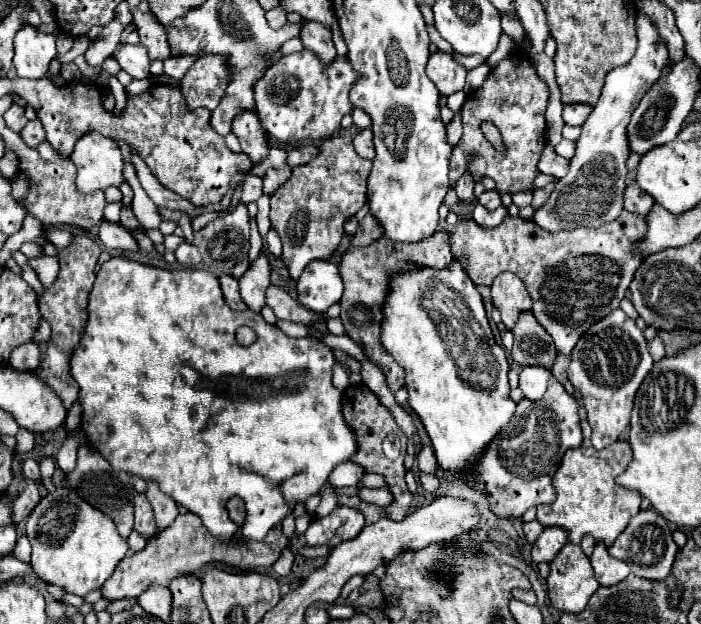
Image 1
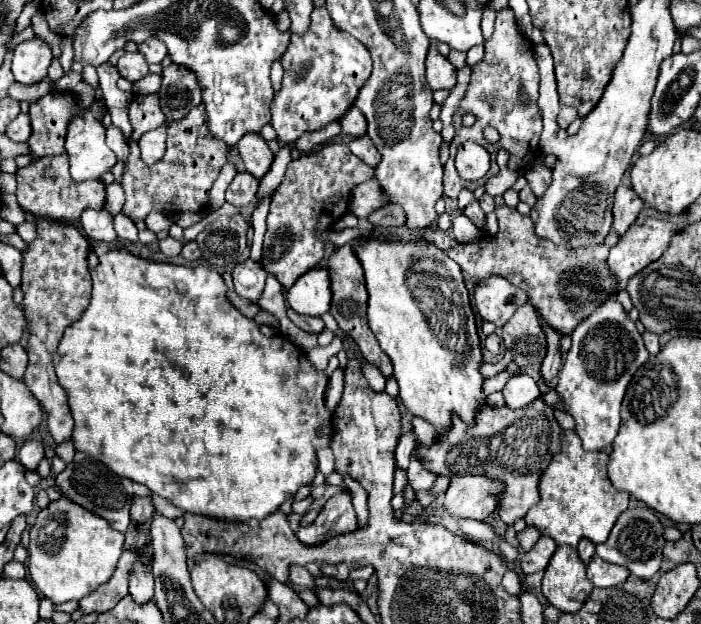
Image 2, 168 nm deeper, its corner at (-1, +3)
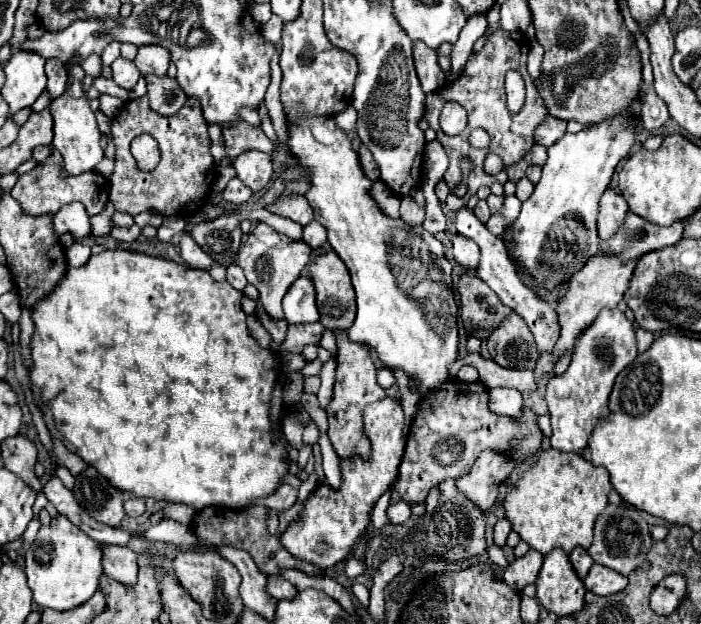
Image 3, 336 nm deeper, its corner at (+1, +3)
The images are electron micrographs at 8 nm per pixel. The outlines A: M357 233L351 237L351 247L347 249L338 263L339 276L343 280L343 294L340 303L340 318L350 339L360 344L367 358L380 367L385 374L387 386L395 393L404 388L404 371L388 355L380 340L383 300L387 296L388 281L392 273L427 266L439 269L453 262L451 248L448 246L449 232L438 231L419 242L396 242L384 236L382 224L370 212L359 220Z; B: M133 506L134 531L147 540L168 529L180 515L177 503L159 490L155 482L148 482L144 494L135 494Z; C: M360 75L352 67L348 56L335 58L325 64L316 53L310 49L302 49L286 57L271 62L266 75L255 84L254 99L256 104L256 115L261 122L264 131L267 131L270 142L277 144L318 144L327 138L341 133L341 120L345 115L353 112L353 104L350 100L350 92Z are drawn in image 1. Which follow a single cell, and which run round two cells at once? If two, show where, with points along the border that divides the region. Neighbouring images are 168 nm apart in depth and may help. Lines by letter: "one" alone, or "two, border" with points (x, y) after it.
A: two, border (383, 236), (364, 246), (351, 246)
B: two, border (144, 494), (151, 508), (155, 528), (158, 531)
C: one

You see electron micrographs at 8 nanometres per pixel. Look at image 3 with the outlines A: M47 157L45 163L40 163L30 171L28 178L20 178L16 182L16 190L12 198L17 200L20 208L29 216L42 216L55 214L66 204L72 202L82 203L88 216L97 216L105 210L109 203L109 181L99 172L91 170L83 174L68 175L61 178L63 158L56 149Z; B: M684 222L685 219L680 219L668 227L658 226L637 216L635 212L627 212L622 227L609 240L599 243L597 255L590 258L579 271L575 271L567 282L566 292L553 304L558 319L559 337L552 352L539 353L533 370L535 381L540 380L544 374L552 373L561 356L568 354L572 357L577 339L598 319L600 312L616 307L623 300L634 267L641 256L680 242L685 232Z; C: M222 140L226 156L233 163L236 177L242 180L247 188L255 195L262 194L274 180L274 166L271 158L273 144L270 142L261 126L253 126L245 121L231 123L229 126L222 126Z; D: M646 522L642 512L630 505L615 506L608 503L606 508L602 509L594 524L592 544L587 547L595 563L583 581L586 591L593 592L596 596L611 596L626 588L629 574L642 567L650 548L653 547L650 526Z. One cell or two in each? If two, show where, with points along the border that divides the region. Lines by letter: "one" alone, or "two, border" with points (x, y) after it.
A: one
B: two, border (597, 255), (615, 255), (622, 262), (636, 261)
C: two, border (269, 155), (264, 151), (250, 149), (244, 151), (232, 162)
D: two, border (595, 563), (610, 567), (628, 577)

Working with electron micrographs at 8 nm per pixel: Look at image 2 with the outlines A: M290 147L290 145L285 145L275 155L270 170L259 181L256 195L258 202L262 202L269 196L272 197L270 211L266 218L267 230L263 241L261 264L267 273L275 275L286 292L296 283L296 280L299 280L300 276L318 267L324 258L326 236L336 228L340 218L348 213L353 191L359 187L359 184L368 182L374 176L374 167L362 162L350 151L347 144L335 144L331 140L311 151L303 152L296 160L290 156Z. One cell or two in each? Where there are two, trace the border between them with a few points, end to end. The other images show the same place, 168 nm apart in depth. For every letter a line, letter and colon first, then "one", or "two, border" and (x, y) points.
A: two, border (292, 159), (287, 164), (283, 178), (272, 196)

